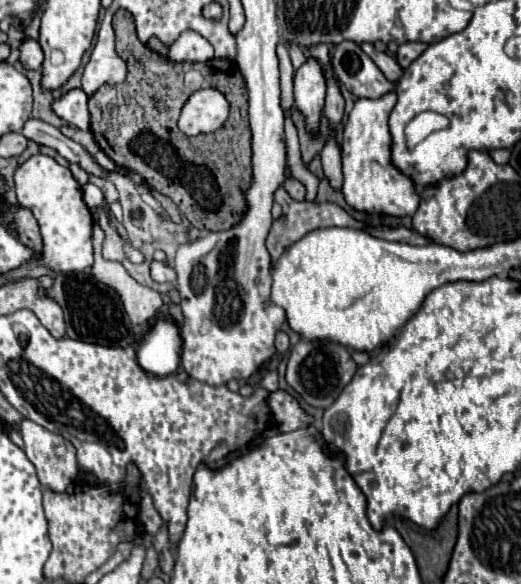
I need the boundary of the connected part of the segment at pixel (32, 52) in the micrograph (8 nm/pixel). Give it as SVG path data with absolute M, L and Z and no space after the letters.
M25 39L21 43L21 59L25 69L41 69L43 65L43 53L41 53L41 47L37 41L33 39Z

